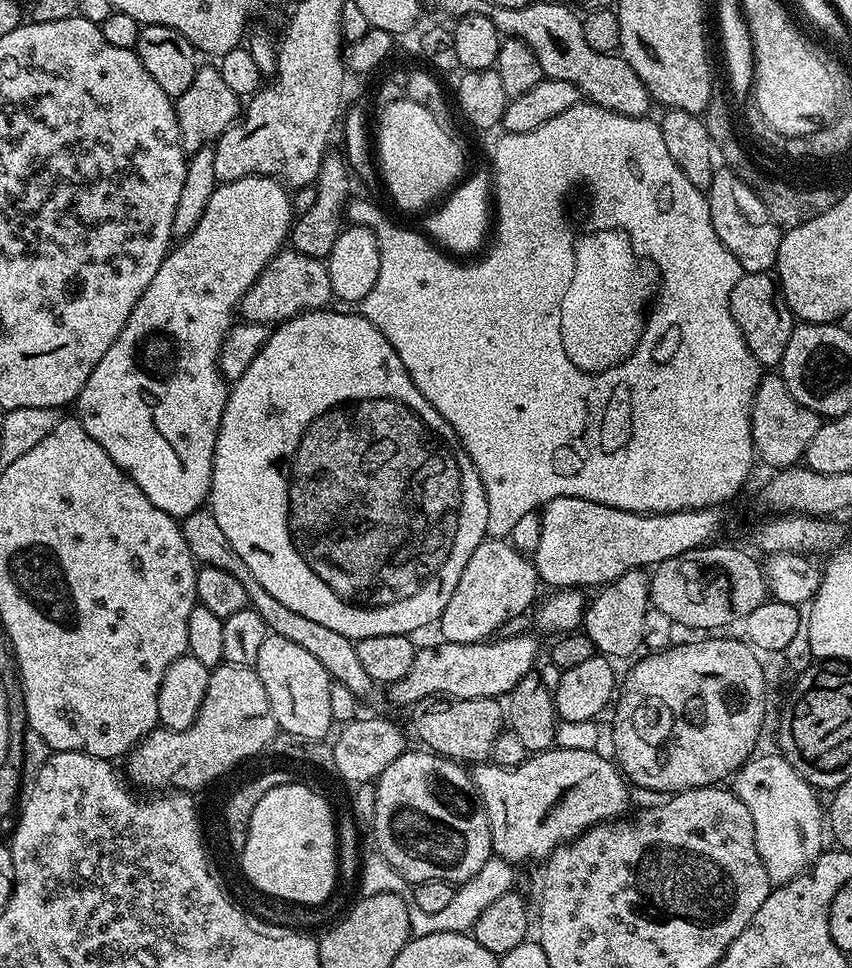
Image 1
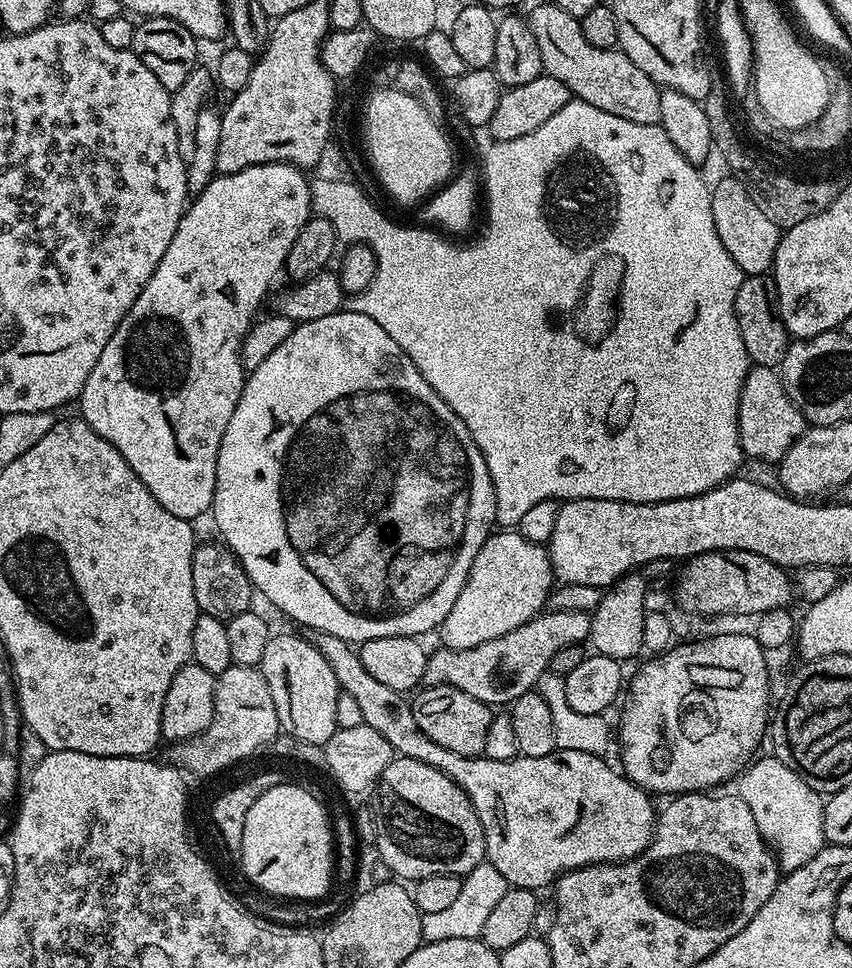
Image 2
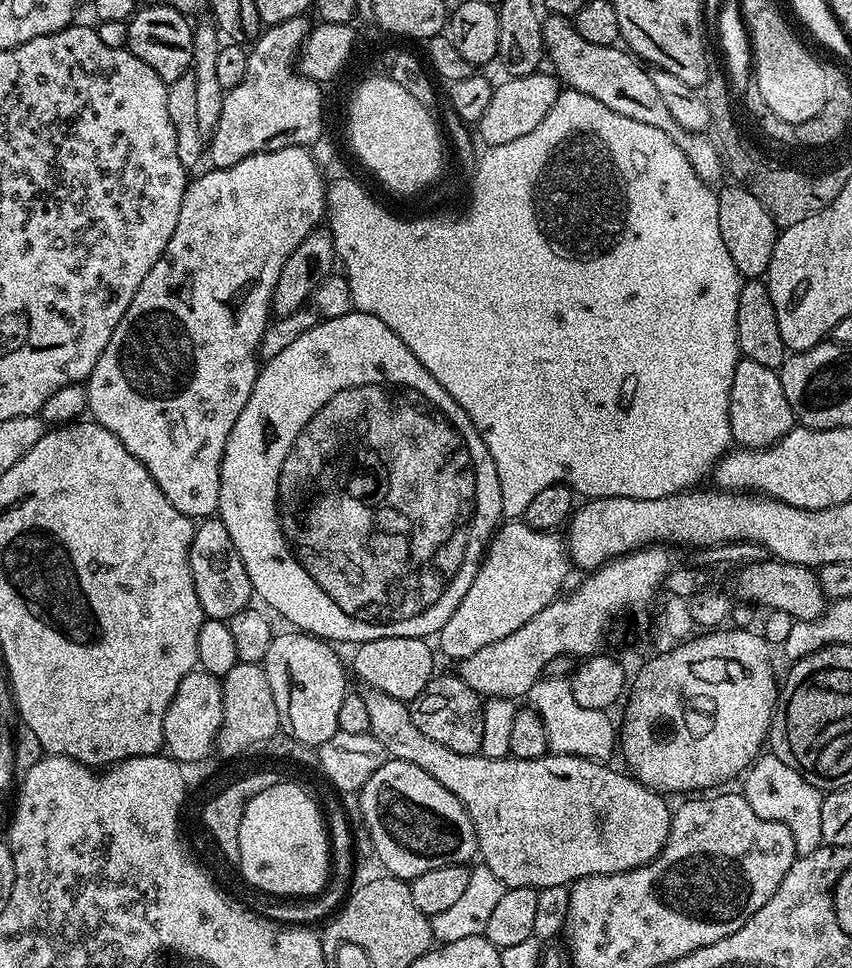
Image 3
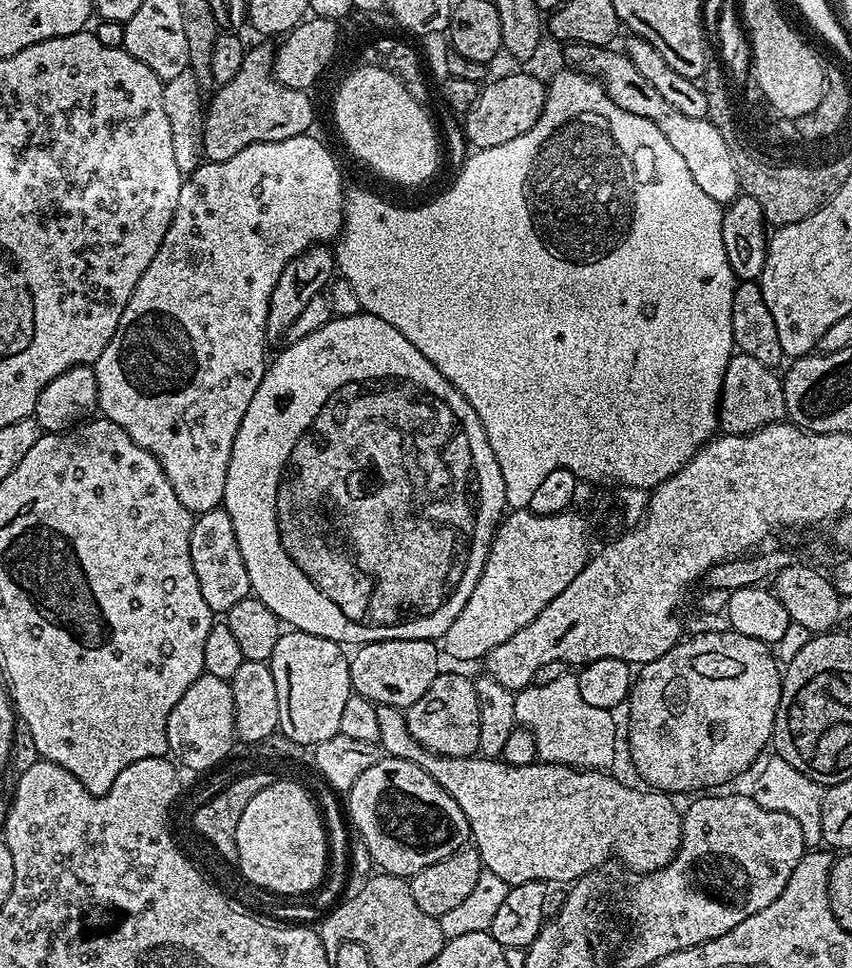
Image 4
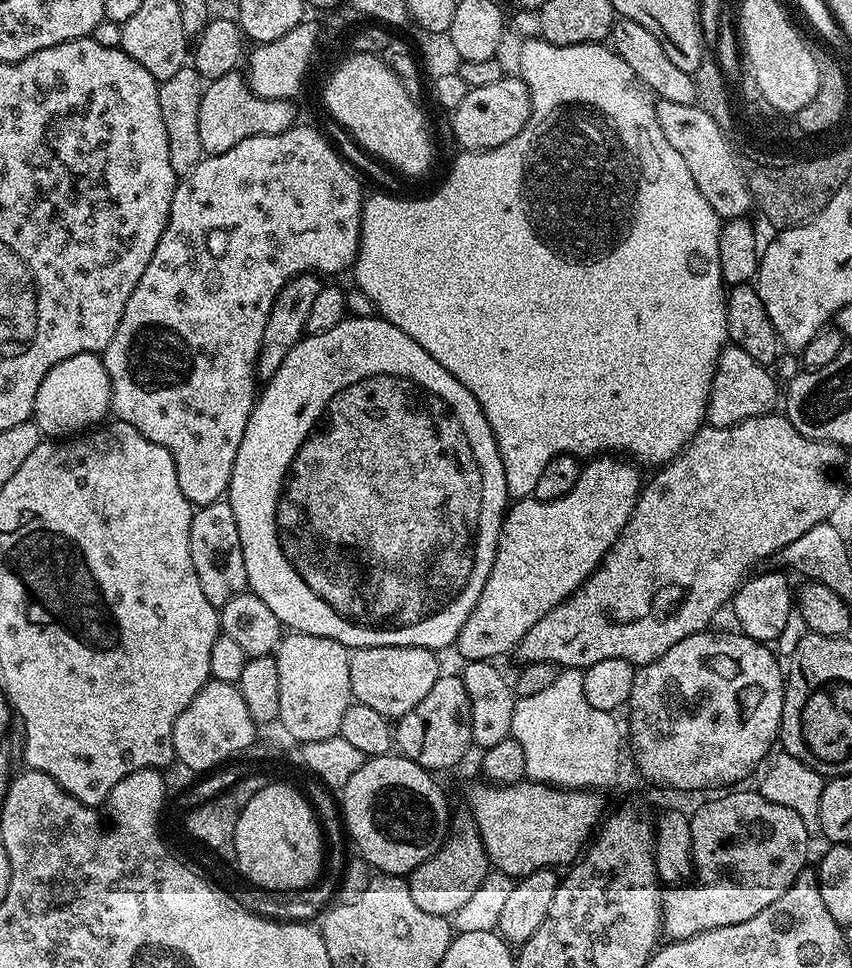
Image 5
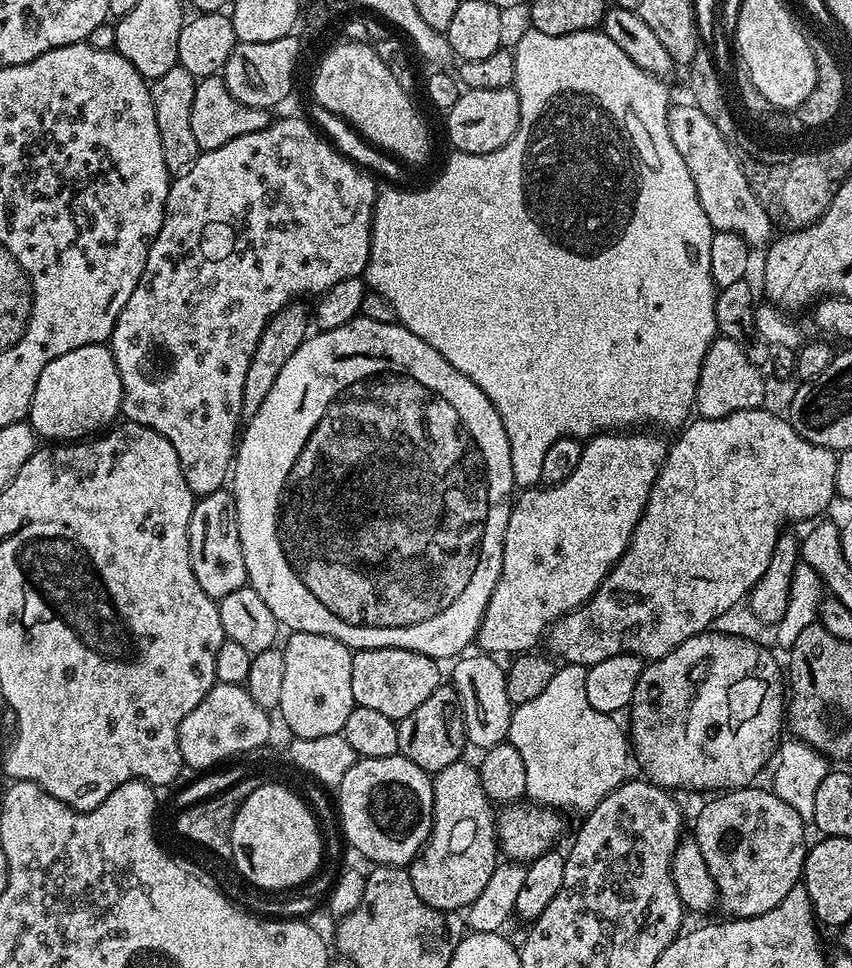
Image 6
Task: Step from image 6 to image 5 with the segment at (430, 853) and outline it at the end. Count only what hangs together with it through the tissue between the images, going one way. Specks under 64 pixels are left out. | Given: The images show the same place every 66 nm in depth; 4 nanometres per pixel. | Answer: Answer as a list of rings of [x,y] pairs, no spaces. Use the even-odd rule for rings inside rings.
[[[468,826],[461,832],[453,831],[444,844],[427,860],[422,862],[406,879],[410,895],[426,914],[452,917],[462,905],[474,895],[474,890],[482,886],[488,877],[490,865],[484,843],[475,827]]]

